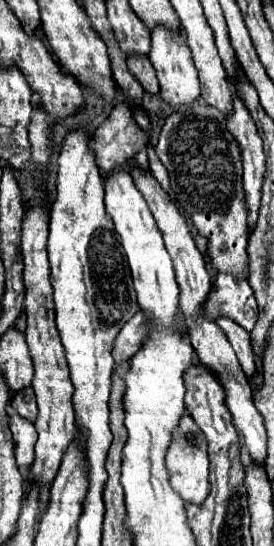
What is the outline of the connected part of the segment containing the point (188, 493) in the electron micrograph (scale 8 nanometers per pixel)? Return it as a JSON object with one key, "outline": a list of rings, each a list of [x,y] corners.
{"outline":[[[188,414],[182,416],[178,432],[174,434],[174,440],[168,448],[166,468],[170,472],[172,488],[182,496],[184,502],[200,506],[206,500],[210,492],[208,488],[208,444],[206,444],[206,436],[202,434],[202,430],[196,426],[196,422]]]}

